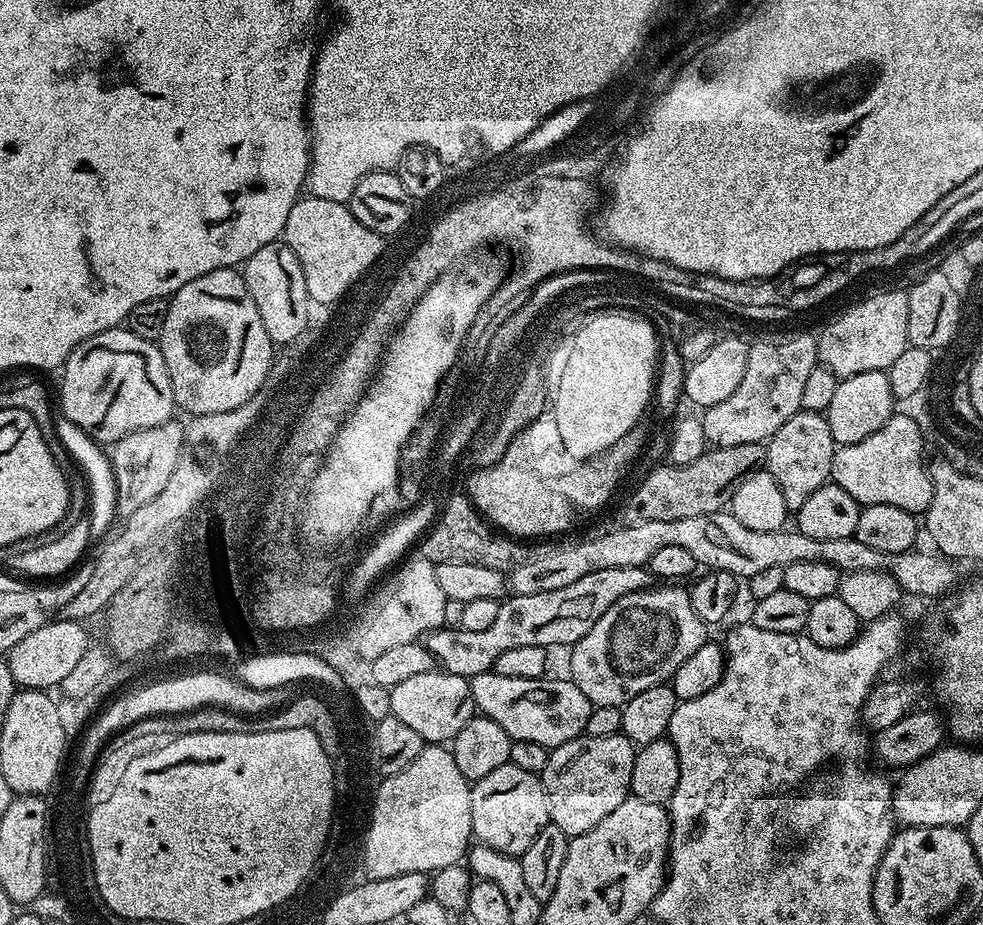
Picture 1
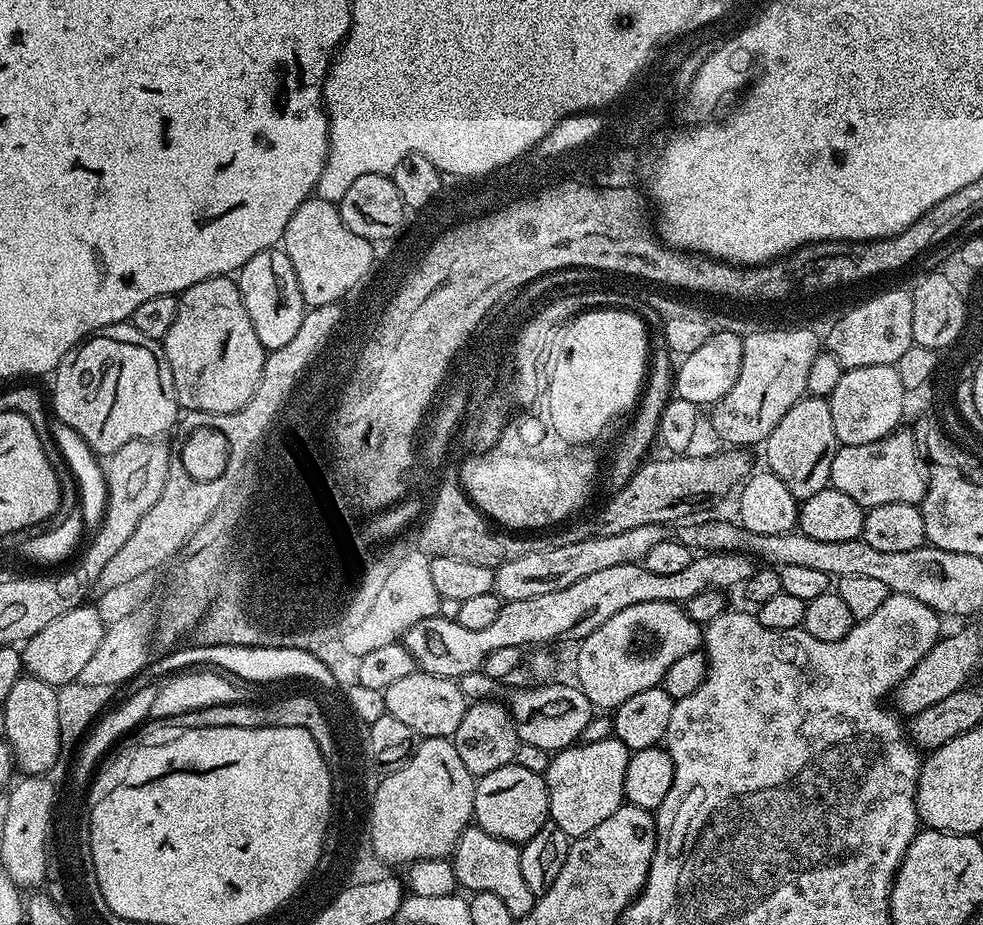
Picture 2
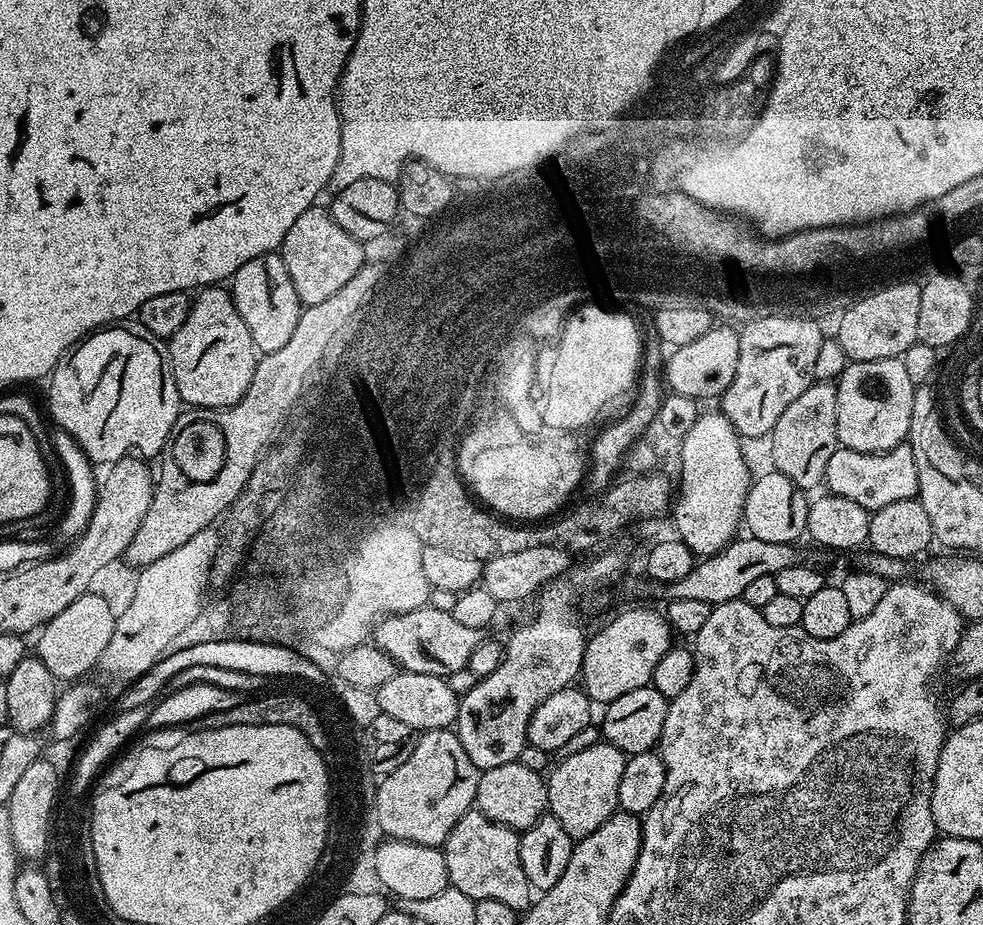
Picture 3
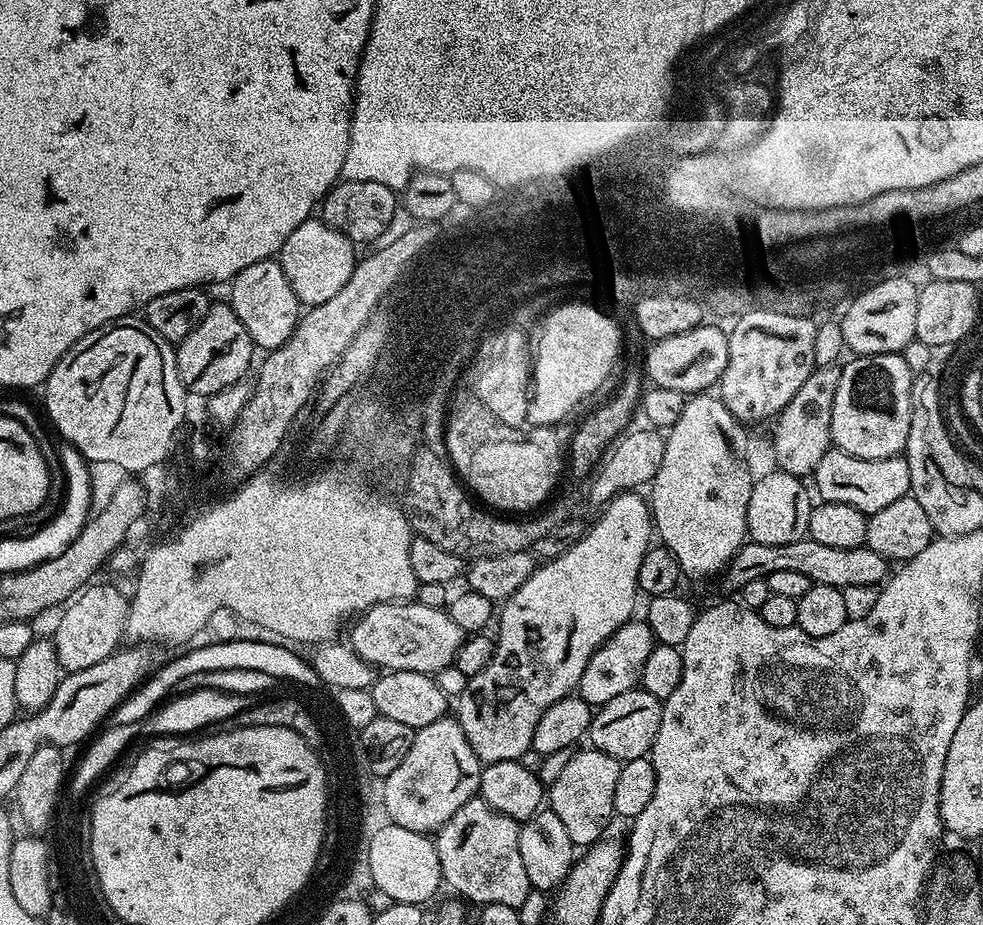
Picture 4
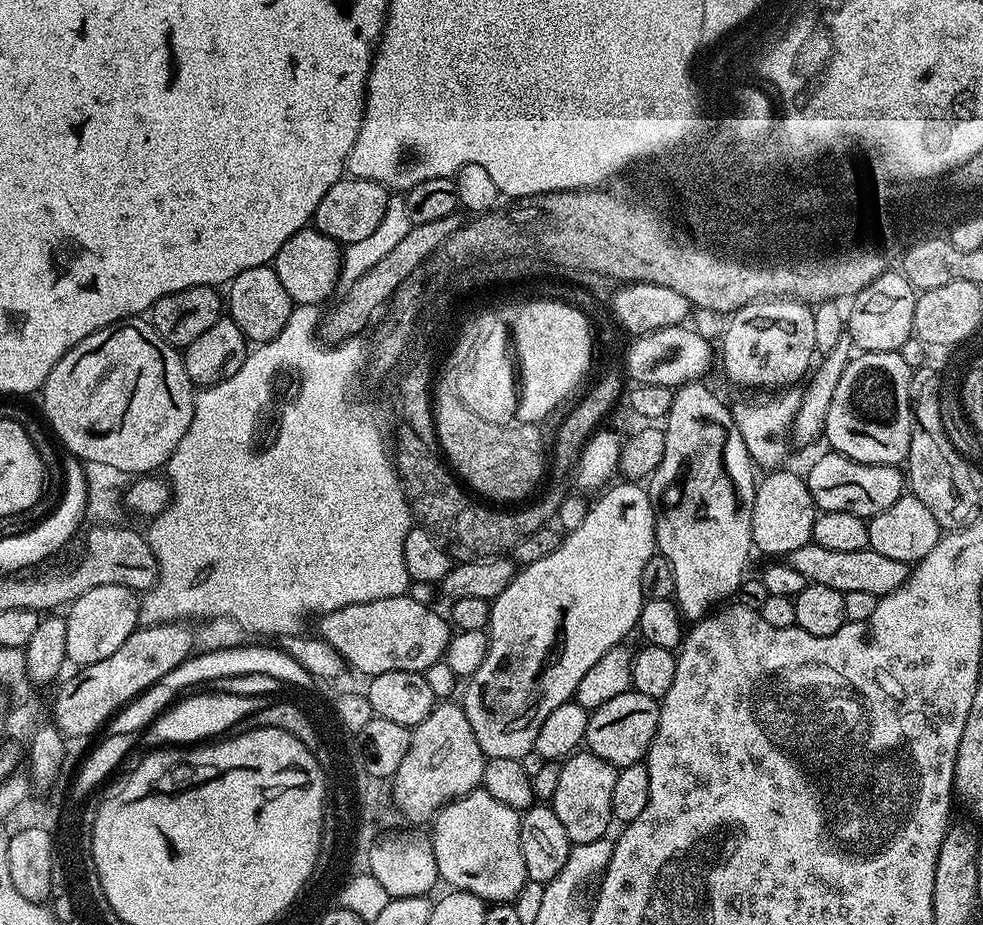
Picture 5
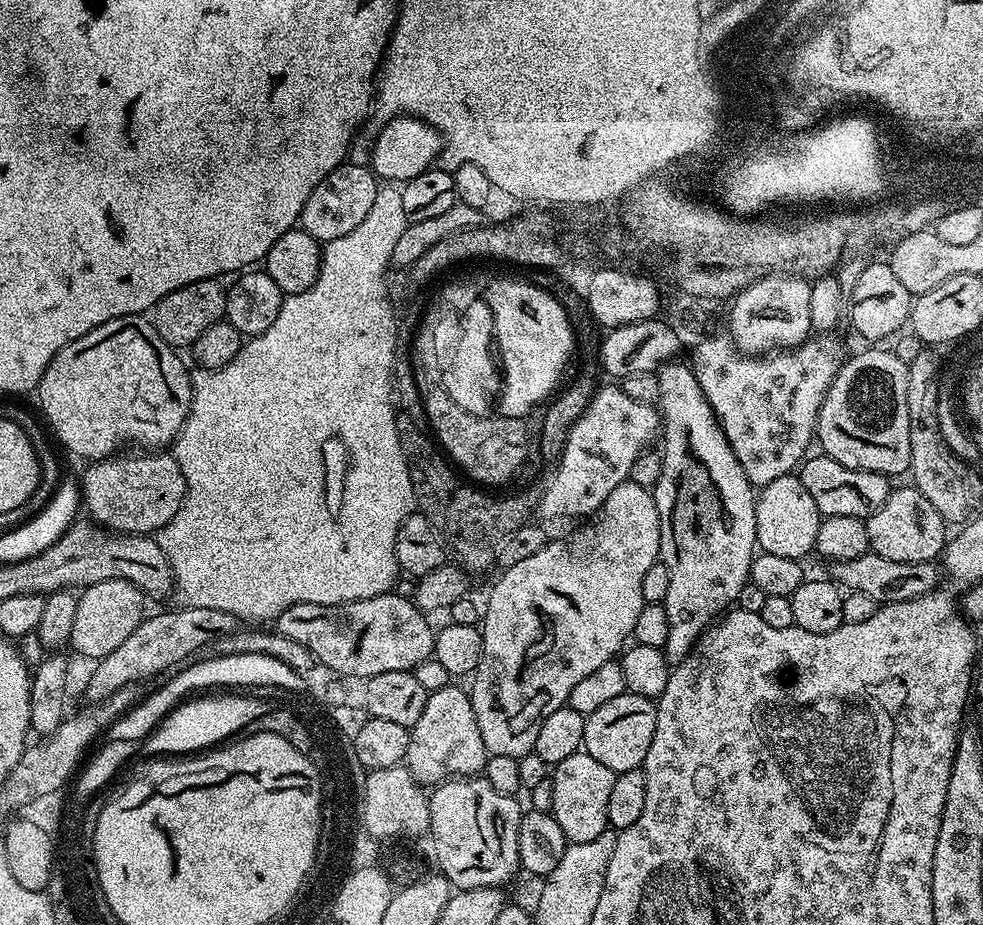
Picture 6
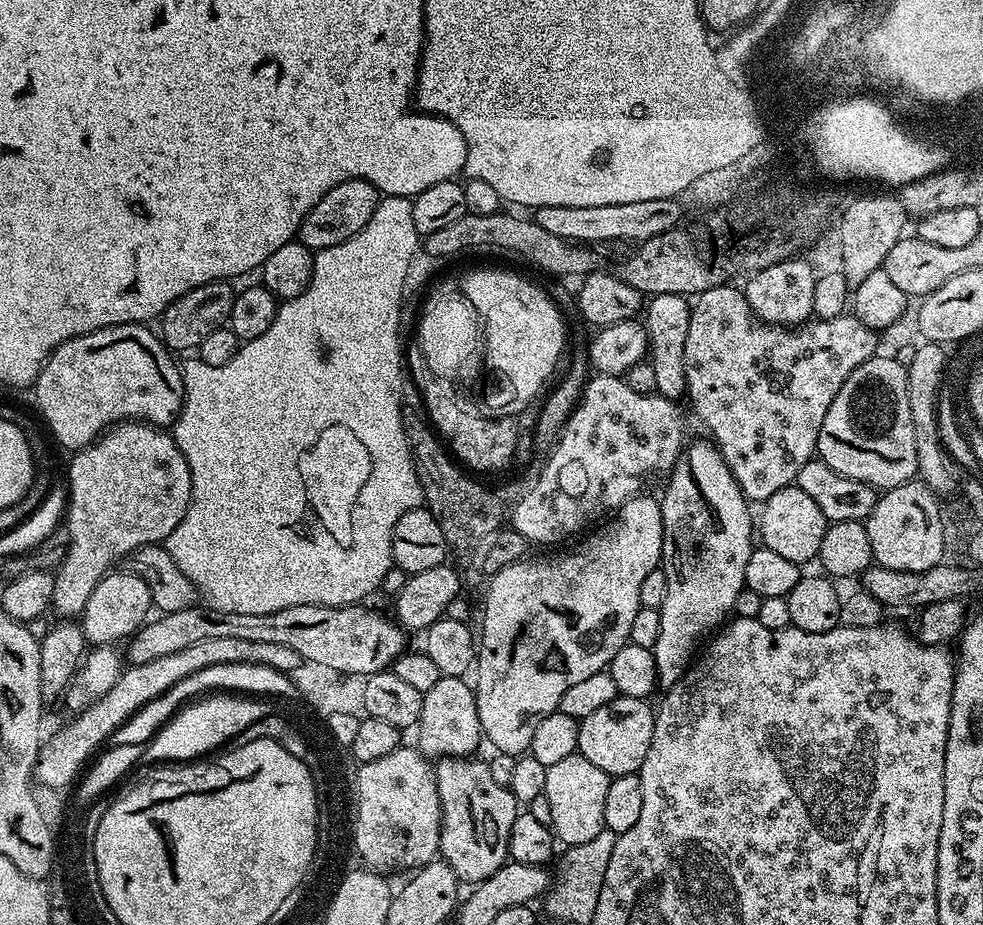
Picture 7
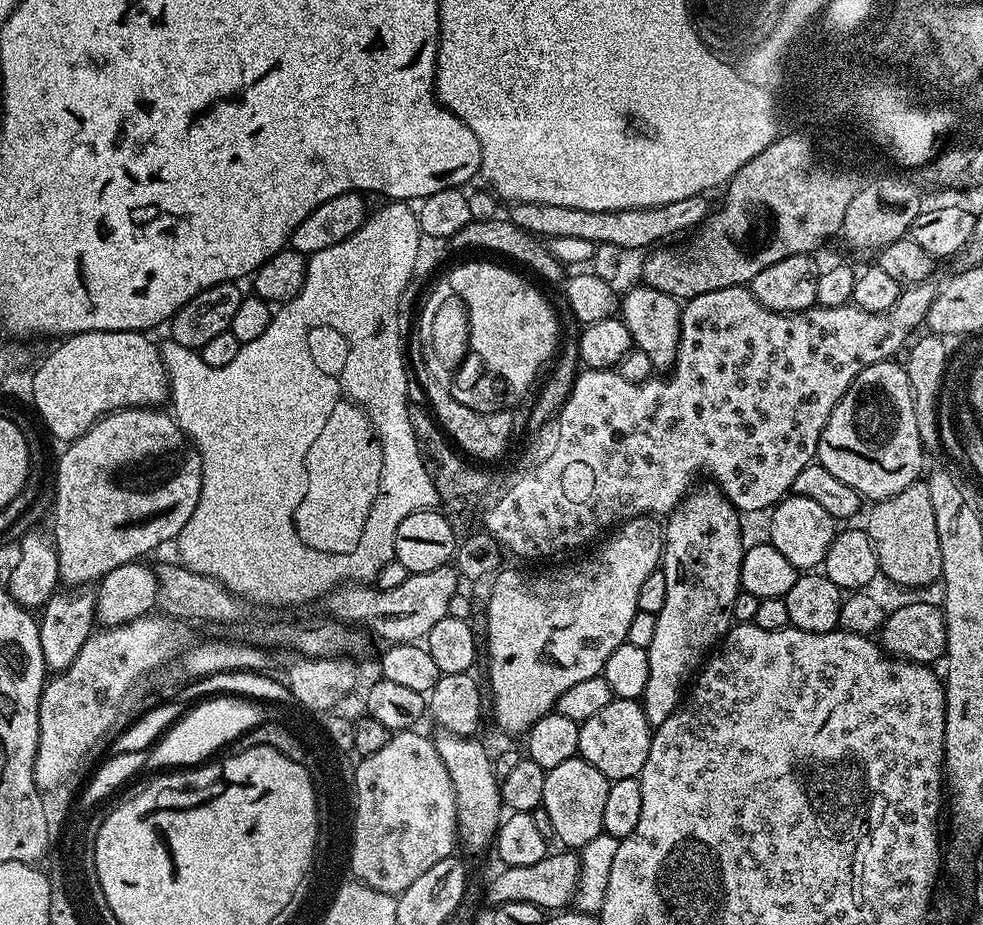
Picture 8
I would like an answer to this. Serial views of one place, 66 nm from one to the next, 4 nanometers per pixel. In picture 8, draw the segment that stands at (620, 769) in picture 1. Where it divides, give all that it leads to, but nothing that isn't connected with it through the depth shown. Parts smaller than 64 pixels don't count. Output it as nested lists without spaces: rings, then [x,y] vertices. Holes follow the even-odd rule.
[[[579,754],[571,756],[570,758],[566,758],[566,762],[561,762],[558,766],[554,766],[553,768],[547,769],[546,771],[546,782],[548,785],[545,787],[544,792],[542,794],[542,805],[545,810],[550,814],[551,825],[554,826],[554,834],[556,835],[556,840],[559,841],[565,849],[568,850],[581,850],[586,846],[588,842],[597,838],[599,834],[604,832],[604,823],[602,822],[602,814],[606,807],[606,794],[608,793],[608,785],[610,781],[604,777],[602,774],[602,770],[594,770],[594,766],[590,766],[590,762],[586,762]]]

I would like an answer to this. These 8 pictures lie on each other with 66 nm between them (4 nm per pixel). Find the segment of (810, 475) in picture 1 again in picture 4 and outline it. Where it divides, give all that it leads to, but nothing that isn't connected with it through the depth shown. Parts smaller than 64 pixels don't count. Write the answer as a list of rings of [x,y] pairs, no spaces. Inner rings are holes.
[[[835,363],[816,368],[806,378],[805,385],[794,394],[780,415],[774,430],[774,456],[781,471],[801,478],[811,475],[822,460],[822,456],[832,446],[833,400],[837,393],[841,367]]]

